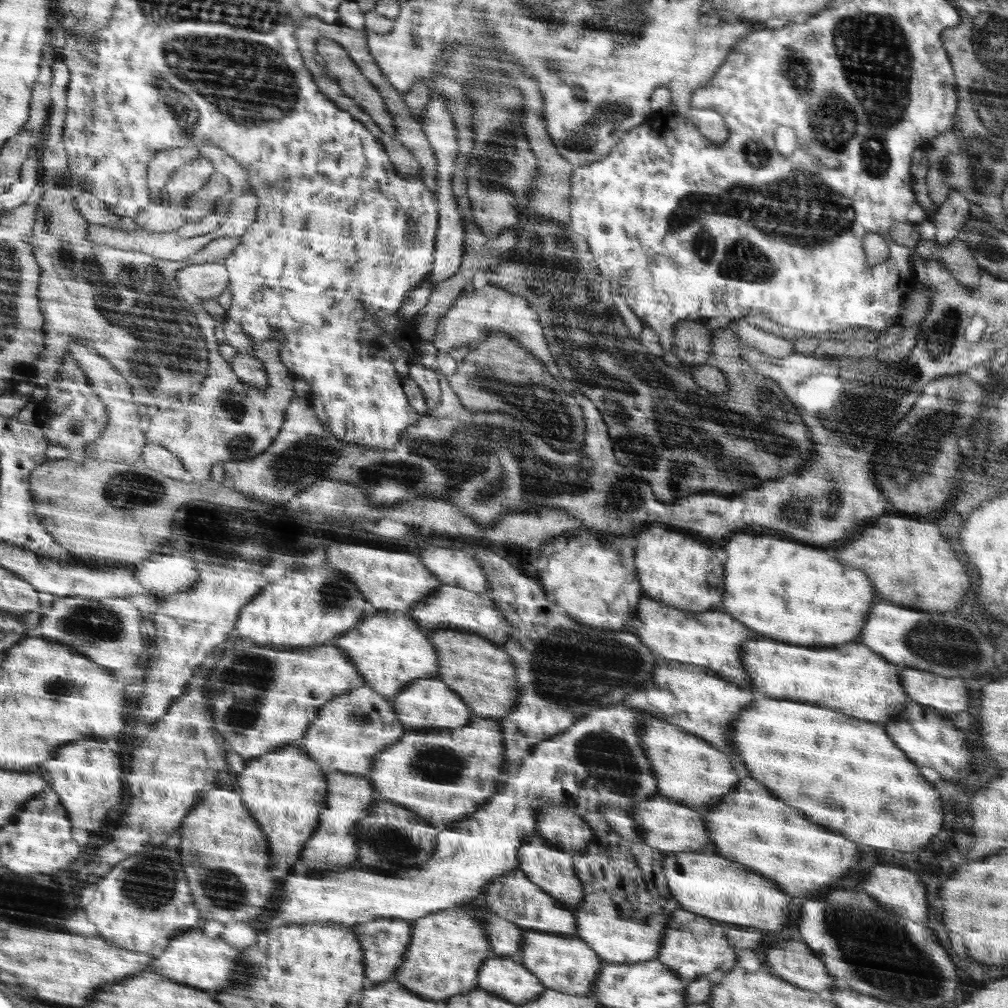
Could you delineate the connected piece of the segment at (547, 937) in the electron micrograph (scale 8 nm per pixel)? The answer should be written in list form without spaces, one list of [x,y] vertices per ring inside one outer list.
[[[530,929],[523,931],[524,942],[521,944],[521,952],[515,956],[522,966],[528,967],[550,990],[582,997],[590,995],[604,966],[604,960],[593,947],[573,935],[544,933]]]

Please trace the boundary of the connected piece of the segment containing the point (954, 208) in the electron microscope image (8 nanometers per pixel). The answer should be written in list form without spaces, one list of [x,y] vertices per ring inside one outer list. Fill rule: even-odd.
[[[952,190],[949,197],[933,214],[933,224],[936,227],[934,241],[940,248],[957,238],[958,232],[968,223],[969,201],[958,190]]]

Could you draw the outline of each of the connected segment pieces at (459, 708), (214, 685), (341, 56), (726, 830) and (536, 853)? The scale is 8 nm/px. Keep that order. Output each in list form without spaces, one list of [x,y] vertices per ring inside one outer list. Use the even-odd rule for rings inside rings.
[[[421,678],[412,682],[392,697],[391,703],[394,704],[398,719],[408,731],[453,729],[468,725],[474,718],[470,706],[440,678]]]
[[[242,641],[240,646],[223,654],[213,666],[209,674],[209,698],[214,702],[214,720],[218,722],[218,736],[224,738],[222,743],[238,752],[247,762],[297,742],[308,732],[322,706],[364,684],[365,679],[353,665],[352,658],[332,642],[302,649],[276,650]]]
[[[322,38],[322,42],[318,42],[317,52],[324,58],[327,68],[334,74],[346,95],[372,117],[382,132],[394,136],[396,127],[384,99],[360,72],[345,49],[333,40]]]
[[[748,776],[721,805],[709,809],[704,819],[717,844],[711,852],[756,870],[792,897],[810,900],[858,864],[858,846],[852,840],[814,823],[804,812],[778,799],[766,784]]]
[[[537,834],[530,838],[526,846],[520,849],[520,869],[526,877],[537,883],[542,891],[565,903],[571,909],[575,909],[582,897],[585,897],[584,885],[576,873],[576,864],[569,851],[563,851],[558,848],[550,848],[548,844],[542,842],[542,837]]]

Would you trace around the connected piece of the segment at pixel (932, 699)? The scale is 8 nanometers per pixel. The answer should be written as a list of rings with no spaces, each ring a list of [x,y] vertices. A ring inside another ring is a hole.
[[[905,668],[902,670],[901,682],[908,691],[909,700],[945,711],[949,715],[964,710],[969,712],[970,693],[964,688],[962,678],[944,678],[927,670]]]

